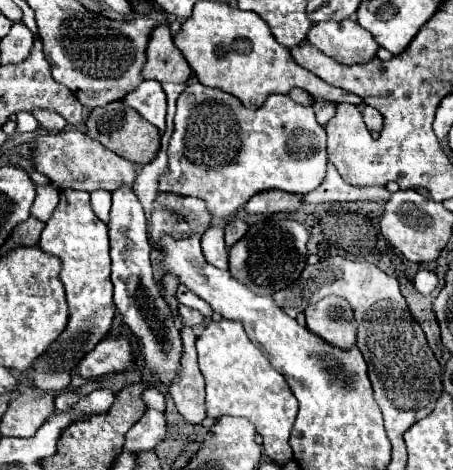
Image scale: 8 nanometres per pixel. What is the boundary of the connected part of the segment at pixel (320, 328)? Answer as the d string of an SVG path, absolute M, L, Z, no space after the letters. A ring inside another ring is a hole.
M326 296L304 310L306 326L338 348L356 344L356 324L350 304L340 296Z

